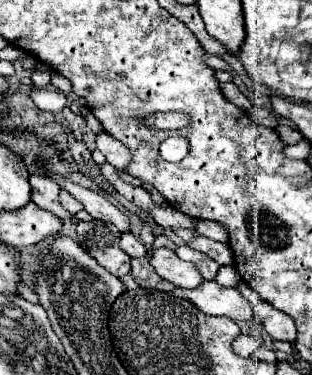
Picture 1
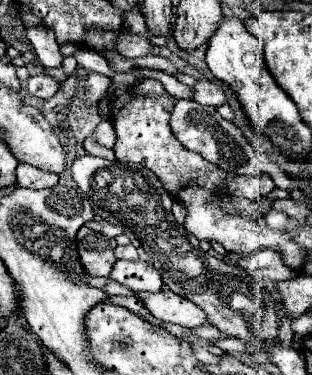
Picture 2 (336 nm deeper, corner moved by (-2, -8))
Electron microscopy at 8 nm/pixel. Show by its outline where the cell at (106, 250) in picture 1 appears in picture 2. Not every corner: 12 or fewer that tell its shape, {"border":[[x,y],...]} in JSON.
{"border":[[82,226],[76,248],[90,276],[108,276],[116,240]]}

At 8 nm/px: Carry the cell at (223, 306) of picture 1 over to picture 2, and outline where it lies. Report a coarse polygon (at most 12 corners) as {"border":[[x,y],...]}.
{"border":[[168,288],[138,298],[162,322],[196,328],[200,306]]}

